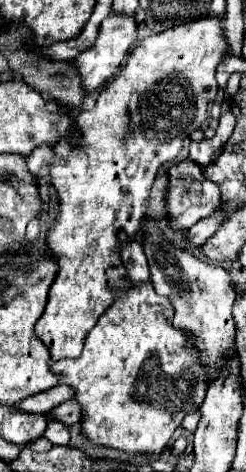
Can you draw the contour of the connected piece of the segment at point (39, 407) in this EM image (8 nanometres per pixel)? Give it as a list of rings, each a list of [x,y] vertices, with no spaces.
[[[57,385],[35,397],[27,397],[27,401],[19,403],[19,409],[27,409],[29,413],[49,413],[51,409],[55,409],[57,405],[61,405],[73,397],[75,397],[75,391],[69,385]]]

